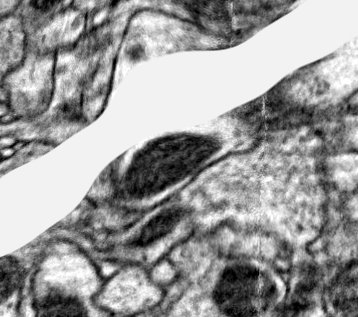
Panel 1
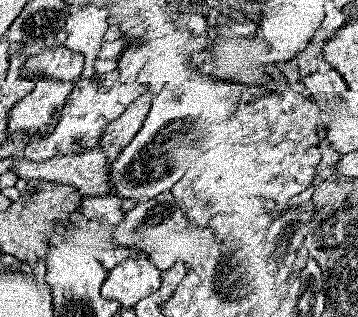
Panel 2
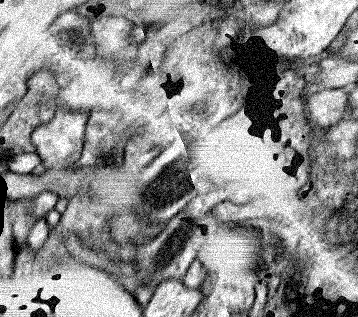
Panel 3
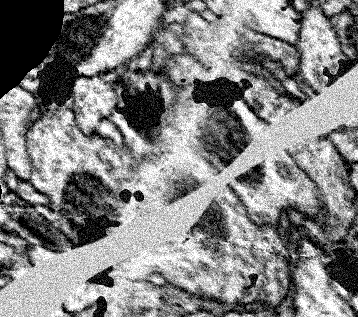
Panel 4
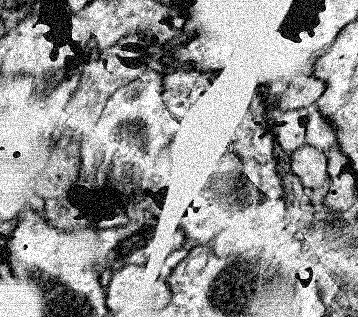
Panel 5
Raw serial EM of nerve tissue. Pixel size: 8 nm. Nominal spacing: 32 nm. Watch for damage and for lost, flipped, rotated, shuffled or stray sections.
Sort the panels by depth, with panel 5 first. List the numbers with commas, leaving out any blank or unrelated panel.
5, 4, 3, 1, 2

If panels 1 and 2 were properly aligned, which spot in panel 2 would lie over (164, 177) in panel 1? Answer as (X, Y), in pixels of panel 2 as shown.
(160, 170)

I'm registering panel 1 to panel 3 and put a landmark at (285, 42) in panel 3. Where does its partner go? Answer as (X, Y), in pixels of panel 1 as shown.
(304, 93)

